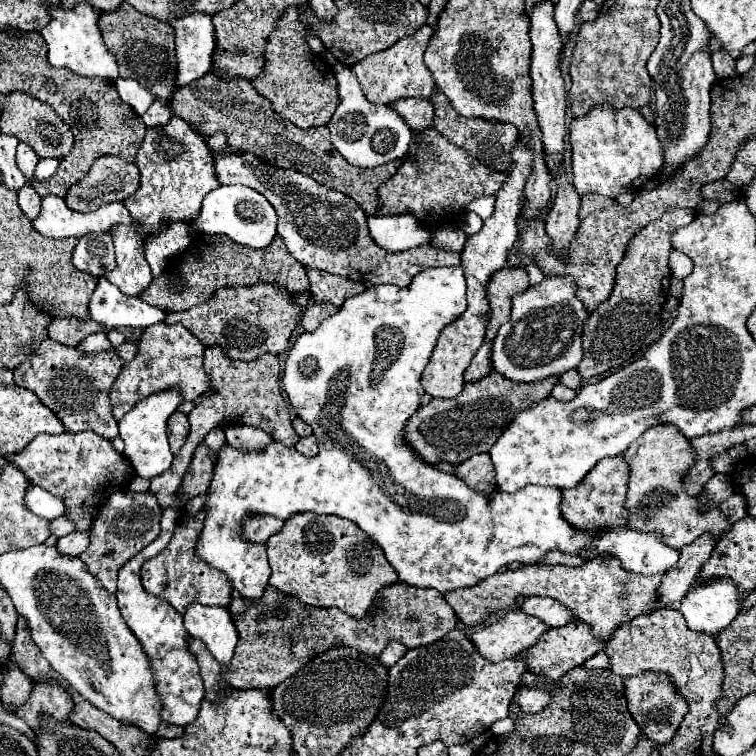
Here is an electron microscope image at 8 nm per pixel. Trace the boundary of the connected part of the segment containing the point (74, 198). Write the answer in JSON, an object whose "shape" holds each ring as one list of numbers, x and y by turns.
{"shape":[[104,155,96,163,92,163,88,175,82,181,78,181,76,185,70,187,68,197,66,197,66,205,74,211,84,211,84,213,96,211,100,205,124,201,130,195,134,195,138,189,138,181,140,181,138,179,138,167,134,163,126,163,124,159,114,157,114,155]]}

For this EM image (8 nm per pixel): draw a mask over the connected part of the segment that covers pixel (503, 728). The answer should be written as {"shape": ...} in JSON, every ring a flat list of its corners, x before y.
{"shape":[[506,717,506,719,502,719,502,721,496,721,496,723,490,727,492,735,506,735,506,733,510,733,512,729,514,729,514,719,510,719,510,717]]}

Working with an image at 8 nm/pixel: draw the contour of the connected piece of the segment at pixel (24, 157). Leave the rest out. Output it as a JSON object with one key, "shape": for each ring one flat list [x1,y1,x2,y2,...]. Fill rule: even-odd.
{"shape":[[24,143,18,145,18,151,16,151,16,165,18,165,18,169,26,175,26,179,32,177,38,159,40,159,40,157,36,157,36,153,34,153,28,145,24,145]]}

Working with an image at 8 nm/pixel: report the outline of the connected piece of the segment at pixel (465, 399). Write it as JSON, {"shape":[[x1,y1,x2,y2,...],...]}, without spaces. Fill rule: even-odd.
{"shape":[[490,373,480,381,464,383,464,389,456,399,432,399,428,405,422,405,414,417,408,419,406,439,428,463,446,461,460,465,472,455,488,453,512,419,522,409,540,403,544,397,550,397,550,391,556,383,560,383,558,375,546,377,542,381,518,383,502,377,500,373]]}

